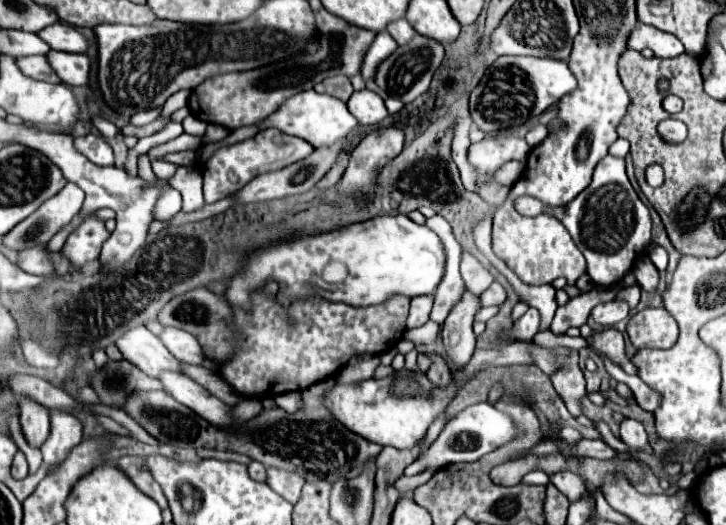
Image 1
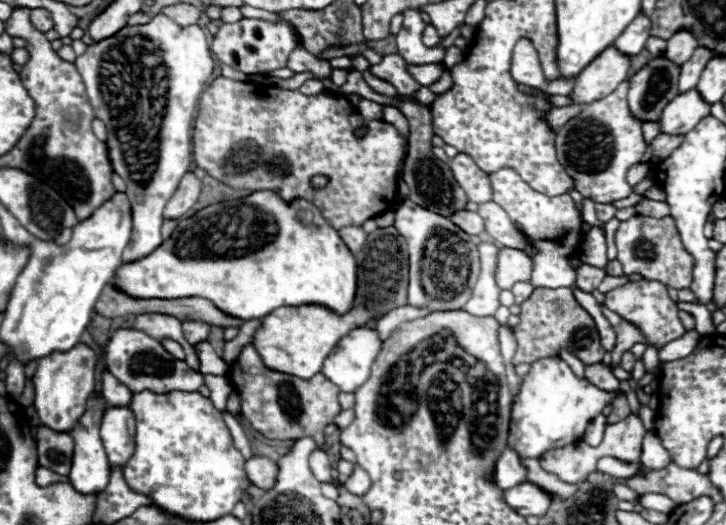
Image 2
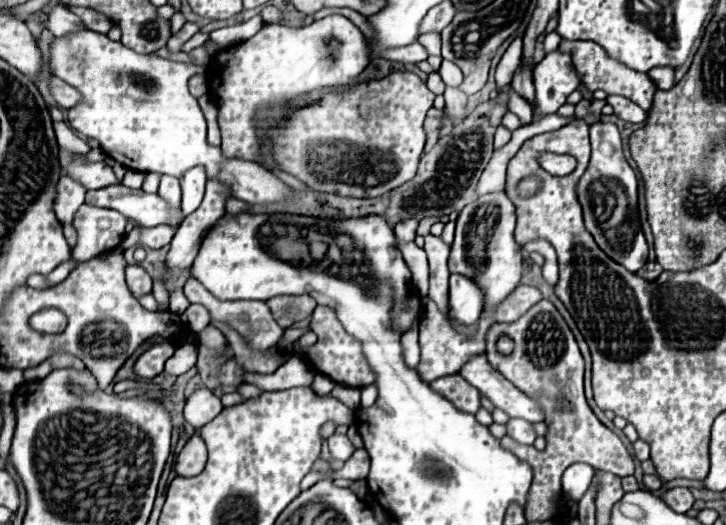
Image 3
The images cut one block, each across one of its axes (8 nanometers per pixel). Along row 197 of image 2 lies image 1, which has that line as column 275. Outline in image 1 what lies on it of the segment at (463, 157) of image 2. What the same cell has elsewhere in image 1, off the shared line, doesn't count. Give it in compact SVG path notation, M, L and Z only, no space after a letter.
M266 468L266 482L282 498L286 498L288 502L296 504L298 498L300 498L300 490L302 490L302 486L304 486L306 480L300 474L290 474L288 470Z

